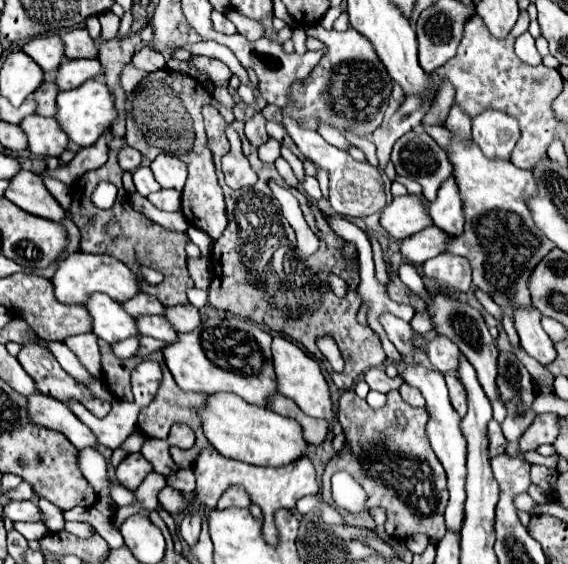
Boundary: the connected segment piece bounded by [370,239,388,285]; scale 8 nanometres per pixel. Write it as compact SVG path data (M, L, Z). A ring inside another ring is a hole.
M370 239L370 241L372 241L372 251L374 251L376 277L378 277L378 281L380 281L380 283L384 283L384 285L386 285L388 275L386 275L386 263L384 263L384 259L382 259L382 247L380 247L380 243L378 243L376 239Z

